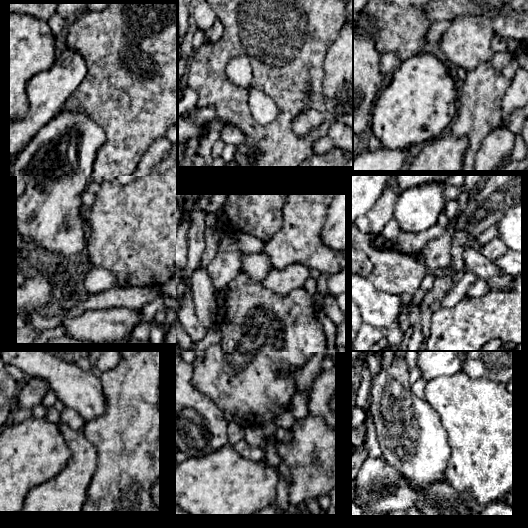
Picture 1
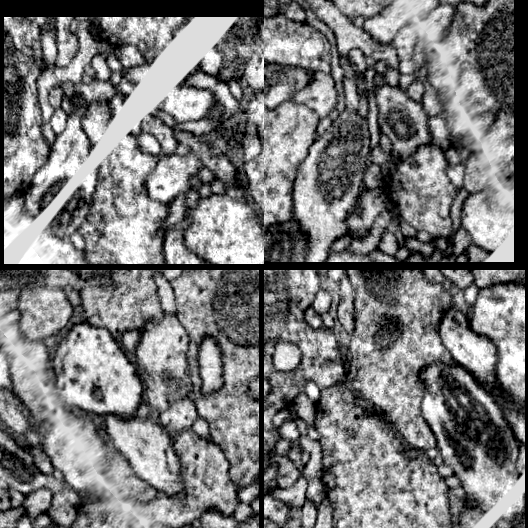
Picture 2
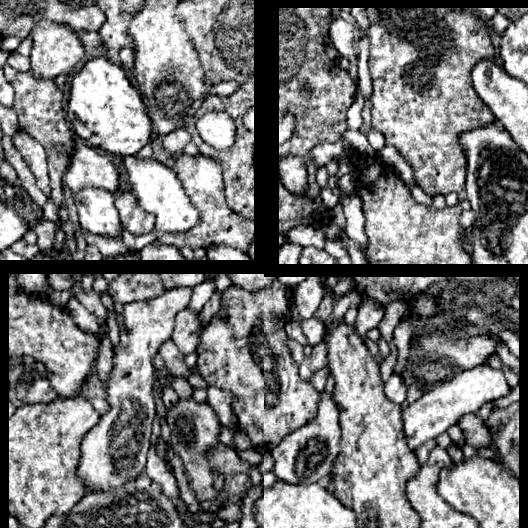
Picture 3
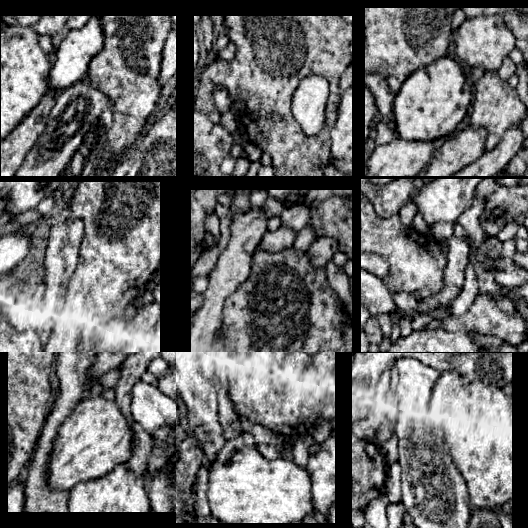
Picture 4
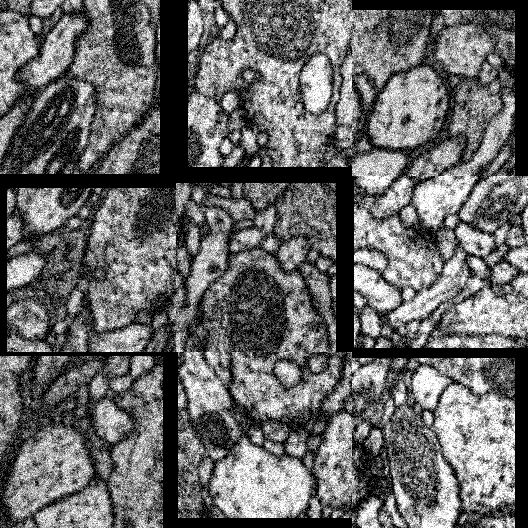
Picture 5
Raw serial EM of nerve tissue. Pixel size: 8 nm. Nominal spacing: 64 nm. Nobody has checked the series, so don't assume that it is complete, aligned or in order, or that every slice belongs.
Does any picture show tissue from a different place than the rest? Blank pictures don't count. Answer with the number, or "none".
none

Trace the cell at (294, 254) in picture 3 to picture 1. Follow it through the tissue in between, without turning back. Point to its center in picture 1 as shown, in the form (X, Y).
(257, 266)

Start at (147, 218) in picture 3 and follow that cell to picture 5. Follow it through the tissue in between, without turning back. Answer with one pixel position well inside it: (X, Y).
(399, 196)

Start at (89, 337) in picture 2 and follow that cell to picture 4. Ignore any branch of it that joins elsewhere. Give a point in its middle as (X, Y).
(430, 106)

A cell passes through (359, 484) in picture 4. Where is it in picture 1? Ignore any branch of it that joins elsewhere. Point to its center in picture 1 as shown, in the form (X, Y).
(314, 457)

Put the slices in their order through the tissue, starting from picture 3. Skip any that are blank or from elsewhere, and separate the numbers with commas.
3, 1, 2, 5, 4

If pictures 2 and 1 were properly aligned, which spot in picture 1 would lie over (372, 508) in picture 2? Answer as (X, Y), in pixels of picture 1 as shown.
(164, 228)

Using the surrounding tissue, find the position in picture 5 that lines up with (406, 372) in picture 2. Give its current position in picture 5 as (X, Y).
(102, 96)

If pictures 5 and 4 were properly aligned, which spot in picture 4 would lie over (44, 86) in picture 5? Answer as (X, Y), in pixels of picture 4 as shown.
(51, 102)

